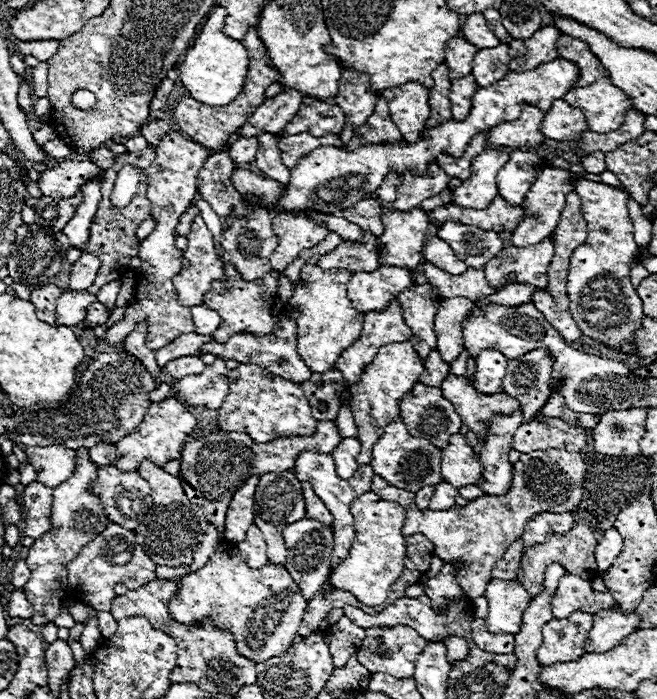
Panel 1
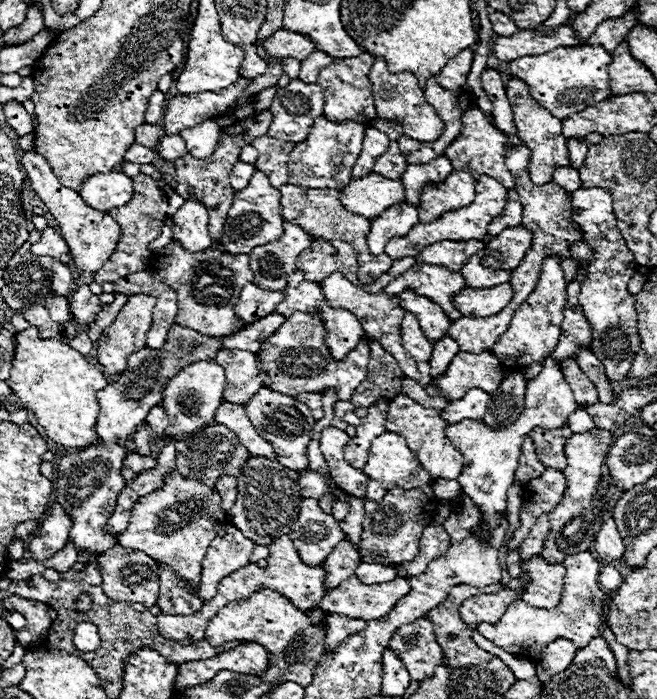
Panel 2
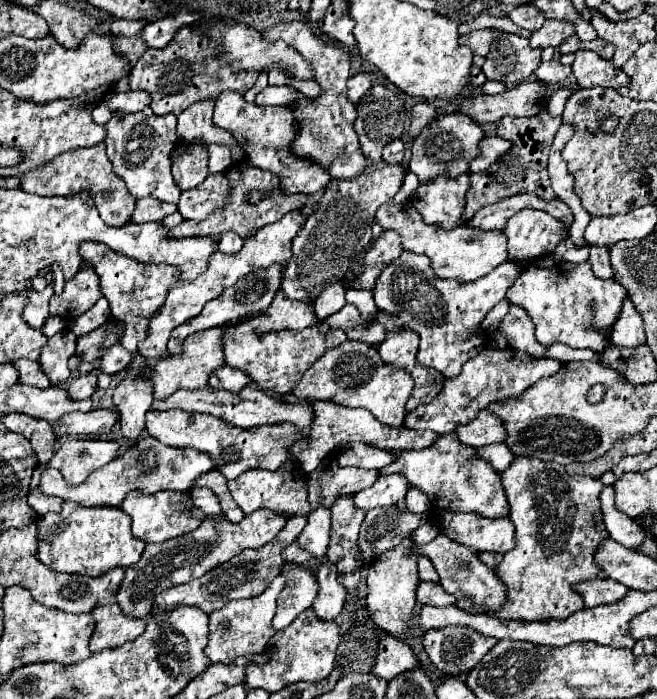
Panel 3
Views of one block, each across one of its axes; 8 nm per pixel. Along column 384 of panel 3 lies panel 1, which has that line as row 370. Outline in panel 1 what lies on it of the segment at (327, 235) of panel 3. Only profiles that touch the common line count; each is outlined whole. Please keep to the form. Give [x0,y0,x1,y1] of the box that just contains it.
[164,356,206,380]

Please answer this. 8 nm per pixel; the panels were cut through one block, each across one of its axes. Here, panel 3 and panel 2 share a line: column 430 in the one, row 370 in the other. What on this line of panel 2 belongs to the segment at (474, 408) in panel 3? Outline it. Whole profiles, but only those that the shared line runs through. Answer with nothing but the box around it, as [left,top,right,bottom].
[320,272,432,388]

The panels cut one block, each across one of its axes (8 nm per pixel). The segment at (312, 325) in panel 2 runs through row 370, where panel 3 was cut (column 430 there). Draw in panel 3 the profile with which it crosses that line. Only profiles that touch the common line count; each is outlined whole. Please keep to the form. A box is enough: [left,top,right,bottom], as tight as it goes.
[374,250,520,378]

